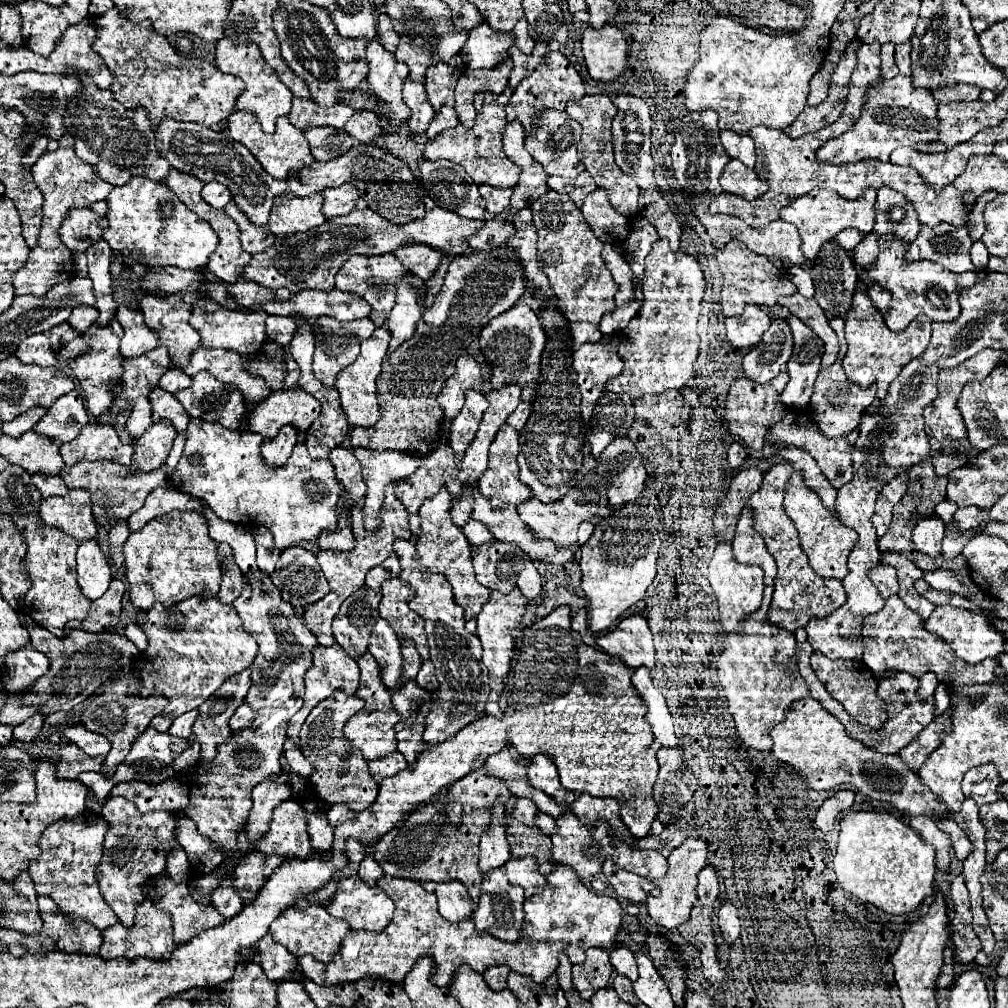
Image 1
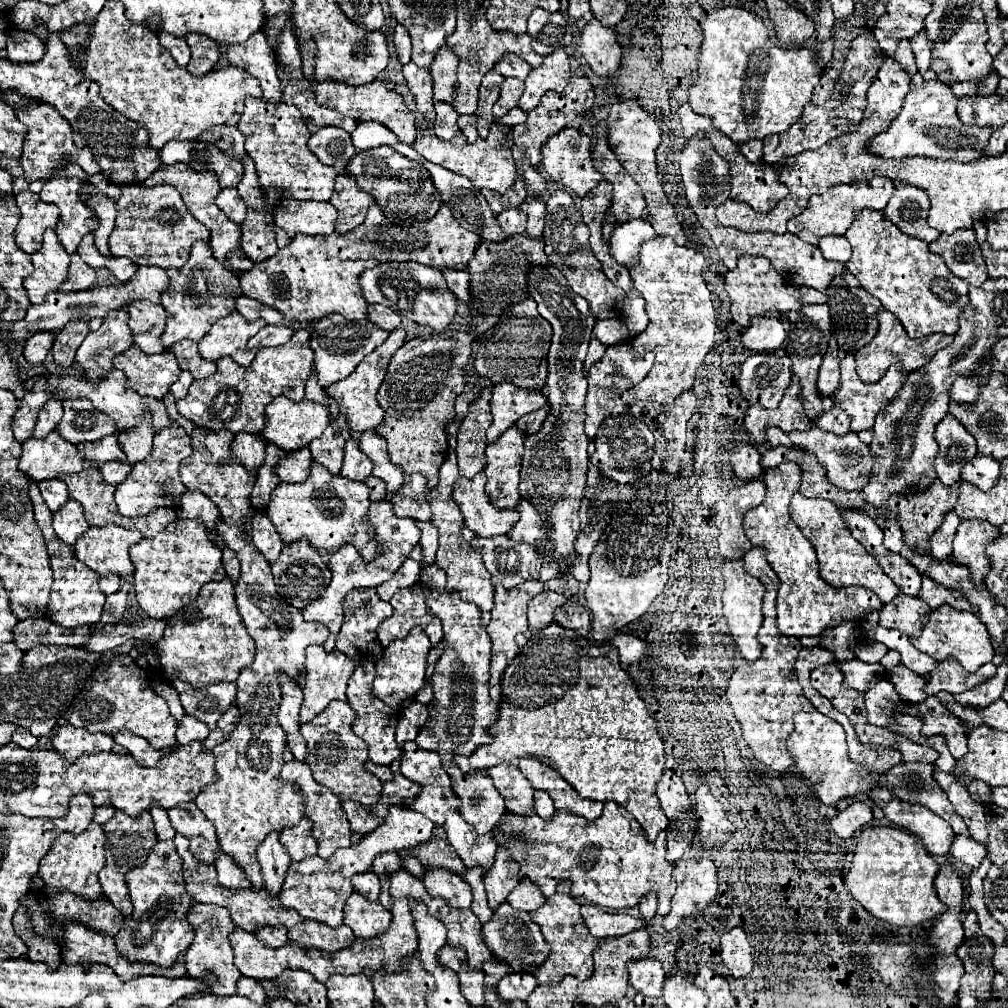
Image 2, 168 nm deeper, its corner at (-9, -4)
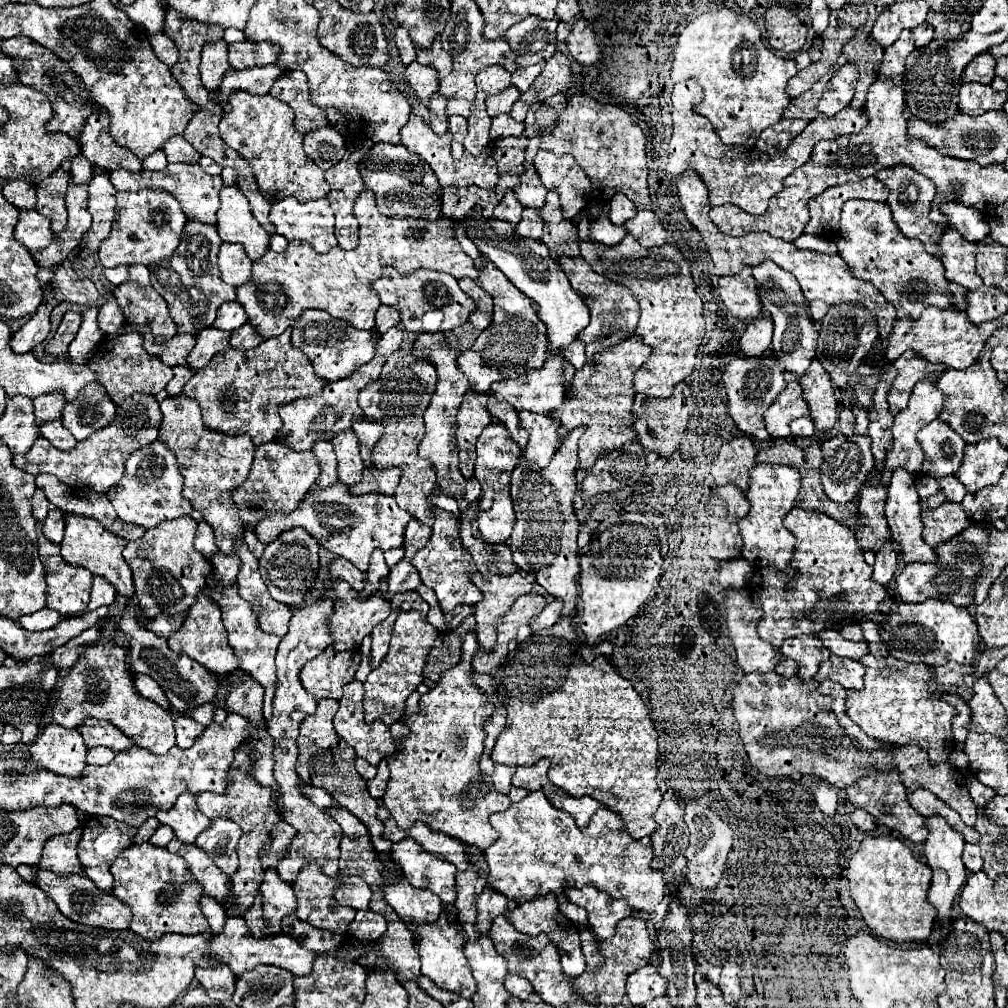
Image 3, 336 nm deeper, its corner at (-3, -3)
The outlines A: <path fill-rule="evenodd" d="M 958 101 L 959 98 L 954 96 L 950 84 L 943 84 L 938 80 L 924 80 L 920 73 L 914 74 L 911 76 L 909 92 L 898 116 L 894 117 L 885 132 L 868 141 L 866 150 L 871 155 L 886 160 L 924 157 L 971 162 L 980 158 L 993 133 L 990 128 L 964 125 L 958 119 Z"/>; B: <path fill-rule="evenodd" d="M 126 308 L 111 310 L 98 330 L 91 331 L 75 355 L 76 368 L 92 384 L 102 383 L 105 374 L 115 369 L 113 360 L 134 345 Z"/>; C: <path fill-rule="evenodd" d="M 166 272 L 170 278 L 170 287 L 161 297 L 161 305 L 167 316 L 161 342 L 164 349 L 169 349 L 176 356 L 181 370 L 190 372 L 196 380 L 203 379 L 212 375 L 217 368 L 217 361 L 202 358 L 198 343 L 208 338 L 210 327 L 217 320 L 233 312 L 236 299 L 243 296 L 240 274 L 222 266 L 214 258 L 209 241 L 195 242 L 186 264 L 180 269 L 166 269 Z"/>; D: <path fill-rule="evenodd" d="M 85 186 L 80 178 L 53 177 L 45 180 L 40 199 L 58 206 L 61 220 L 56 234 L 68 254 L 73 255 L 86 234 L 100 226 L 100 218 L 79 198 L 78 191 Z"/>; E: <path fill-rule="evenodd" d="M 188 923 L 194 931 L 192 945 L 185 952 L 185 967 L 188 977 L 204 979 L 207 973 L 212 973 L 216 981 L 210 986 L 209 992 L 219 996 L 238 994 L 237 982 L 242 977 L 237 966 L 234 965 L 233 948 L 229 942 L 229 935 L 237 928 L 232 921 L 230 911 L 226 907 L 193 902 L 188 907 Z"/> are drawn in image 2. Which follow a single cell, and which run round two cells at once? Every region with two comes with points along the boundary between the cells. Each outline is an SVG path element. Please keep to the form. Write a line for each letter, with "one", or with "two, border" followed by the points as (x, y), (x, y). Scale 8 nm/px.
A: one
B: one
C: two, border (197, 343), (192, 339), (185, 338), (178, 340), (168, 348)
D: one
E: one

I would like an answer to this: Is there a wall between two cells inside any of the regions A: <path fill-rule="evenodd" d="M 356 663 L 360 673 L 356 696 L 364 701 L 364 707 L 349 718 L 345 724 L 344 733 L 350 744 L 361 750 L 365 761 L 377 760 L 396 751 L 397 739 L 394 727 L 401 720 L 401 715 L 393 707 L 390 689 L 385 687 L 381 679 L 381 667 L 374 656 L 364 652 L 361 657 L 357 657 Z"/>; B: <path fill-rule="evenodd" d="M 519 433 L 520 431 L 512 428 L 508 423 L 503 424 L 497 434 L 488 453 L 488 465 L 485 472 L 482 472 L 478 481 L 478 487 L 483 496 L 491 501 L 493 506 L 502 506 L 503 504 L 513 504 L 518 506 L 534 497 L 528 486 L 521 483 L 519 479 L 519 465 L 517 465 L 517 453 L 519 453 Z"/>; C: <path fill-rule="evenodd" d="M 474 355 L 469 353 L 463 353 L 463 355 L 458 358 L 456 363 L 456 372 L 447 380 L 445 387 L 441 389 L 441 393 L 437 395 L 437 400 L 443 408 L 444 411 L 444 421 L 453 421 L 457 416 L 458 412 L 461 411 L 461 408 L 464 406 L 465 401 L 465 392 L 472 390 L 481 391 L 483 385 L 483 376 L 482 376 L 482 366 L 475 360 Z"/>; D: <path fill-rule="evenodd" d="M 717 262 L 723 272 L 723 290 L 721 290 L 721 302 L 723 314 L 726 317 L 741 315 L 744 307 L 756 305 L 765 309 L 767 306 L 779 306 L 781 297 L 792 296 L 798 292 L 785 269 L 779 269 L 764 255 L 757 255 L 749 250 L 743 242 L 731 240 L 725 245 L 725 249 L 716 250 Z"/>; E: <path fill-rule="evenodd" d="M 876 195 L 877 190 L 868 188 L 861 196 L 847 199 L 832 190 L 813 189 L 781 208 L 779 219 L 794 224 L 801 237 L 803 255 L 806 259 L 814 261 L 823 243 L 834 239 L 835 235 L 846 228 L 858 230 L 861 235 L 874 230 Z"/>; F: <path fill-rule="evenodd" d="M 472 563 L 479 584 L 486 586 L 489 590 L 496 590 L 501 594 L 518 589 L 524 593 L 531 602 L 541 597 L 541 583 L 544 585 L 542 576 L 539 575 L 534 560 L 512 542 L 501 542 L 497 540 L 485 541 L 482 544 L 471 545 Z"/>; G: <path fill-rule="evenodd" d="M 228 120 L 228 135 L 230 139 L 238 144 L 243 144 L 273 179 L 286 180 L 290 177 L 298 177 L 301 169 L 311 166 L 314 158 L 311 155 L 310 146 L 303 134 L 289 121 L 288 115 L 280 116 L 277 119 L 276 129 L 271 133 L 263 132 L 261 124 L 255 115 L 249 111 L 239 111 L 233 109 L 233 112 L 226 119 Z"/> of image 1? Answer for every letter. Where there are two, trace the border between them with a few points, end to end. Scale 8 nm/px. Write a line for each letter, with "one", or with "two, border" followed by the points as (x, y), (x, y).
A: one
B: one
C: one
D: one
E: one
F: one
G: one

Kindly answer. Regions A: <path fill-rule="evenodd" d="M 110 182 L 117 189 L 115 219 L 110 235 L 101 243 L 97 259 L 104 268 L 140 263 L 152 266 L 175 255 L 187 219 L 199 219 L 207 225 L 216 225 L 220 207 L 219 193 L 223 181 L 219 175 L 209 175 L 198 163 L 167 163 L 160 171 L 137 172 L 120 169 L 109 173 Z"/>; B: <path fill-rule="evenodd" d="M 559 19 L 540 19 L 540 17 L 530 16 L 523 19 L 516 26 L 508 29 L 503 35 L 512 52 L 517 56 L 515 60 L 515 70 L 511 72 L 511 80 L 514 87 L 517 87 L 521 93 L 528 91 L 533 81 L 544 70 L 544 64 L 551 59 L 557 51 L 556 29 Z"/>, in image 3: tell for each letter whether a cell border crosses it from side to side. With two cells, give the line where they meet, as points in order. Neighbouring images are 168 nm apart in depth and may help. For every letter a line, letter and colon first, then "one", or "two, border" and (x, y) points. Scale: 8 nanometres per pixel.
A: two, border (117, 192), (134, 191), (144, 187), (167, 191), (178, 201), (181, 210), (187, 218)
B: two, border (544, 62), (535, 62), (527, 67), (515, 68)

